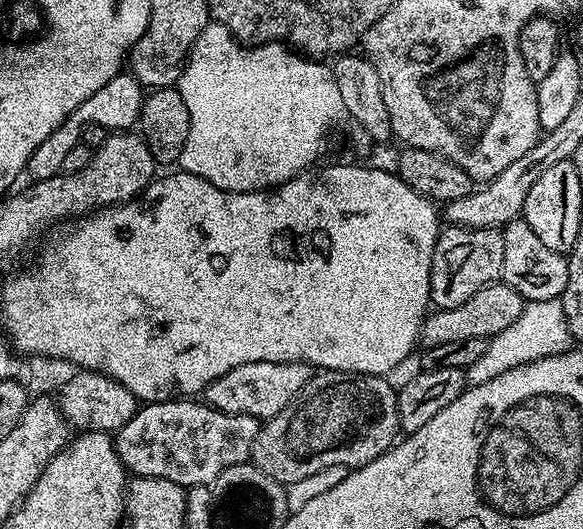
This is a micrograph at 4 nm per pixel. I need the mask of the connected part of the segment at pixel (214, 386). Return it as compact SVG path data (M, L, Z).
M247 362L215 378L205 388L203 400L220 412L247 414L264 422L279 414L279 410L283 410L297 397L297 392L303 390L310 375L310 365L304 362Z

